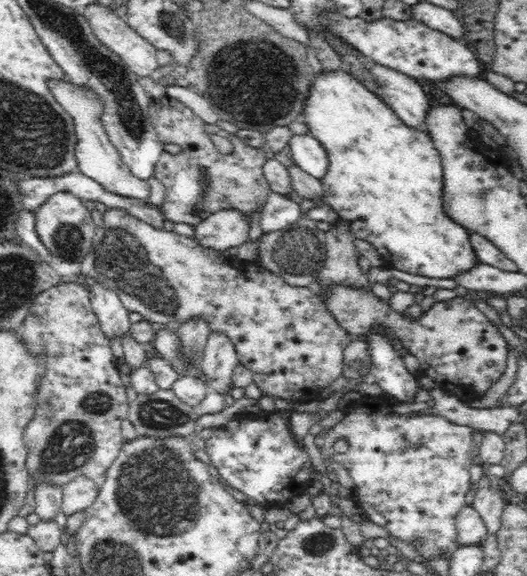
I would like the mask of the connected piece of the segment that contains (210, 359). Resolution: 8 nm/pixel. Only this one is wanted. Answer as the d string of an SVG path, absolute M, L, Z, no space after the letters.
M223 331L209 334L200 363L207 376L206 385L209 391L230 393L228 390L232 385L232 374L237 364L240 364L240 361L235 344L227 339L227 335L223 335Z

